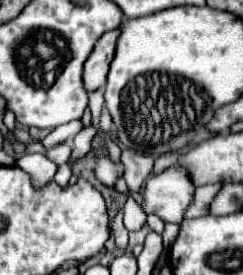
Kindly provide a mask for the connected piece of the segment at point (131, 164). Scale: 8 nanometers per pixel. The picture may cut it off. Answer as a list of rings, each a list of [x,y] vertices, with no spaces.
[[[122,149],[122,163],[126,167],[126,183],[128,183],[128,189],[132,193],[140,191],[140,187],[144,185],[146,177],[150,175],[152,167],[154,167],[154,155],[146,155],[146,153],[140,153],[140,151],[134,151],[134,149]]]

